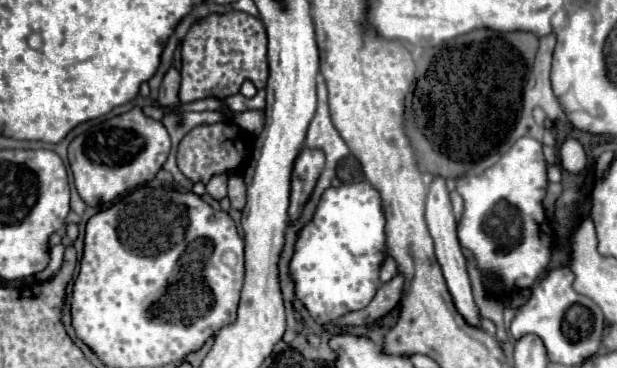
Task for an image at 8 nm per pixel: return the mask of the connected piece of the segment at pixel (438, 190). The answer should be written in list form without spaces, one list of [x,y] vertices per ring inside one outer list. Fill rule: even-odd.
[[[434,176],[434,180],[430,182],[430,188],[428,188],[428,200],[426,200],[426,222],[428,222],[428,228],[430,228],[430,234],[434,238],[434,246],[436,246],[436,258],[438,258],[438,264],[442,266],[442,272],[444,272],[444,278],[446,278],[446,284],[448,284],[448,290],[454,298],[454,304],[458,308],[458,312],[466,318],[468,324],[472,326],[478,326],[478,320],[480,320],[480,312],[472,300],[472,288],[470,288],[470,278],[468,278],[468,272],[466,272],[466,258],[462,254],[462,248],[460,248],[460,242],[456,238],[456,220],[454,220],[454,214],[452,214],[452,204],[450,204],[450,192],[446,188],[446,180],[442,176]]]

